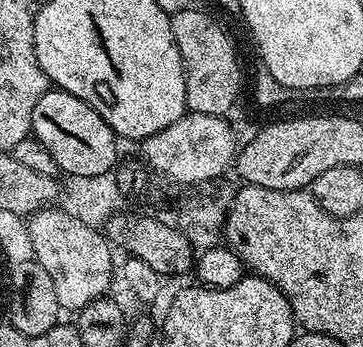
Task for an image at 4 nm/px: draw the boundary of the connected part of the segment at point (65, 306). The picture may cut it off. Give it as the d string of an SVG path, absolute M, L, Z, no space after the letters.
M58 208L41 209L26 219L34 261L49 272L57 300L64 311L78 312L96 298L110 291L113 247L98 229L83 222L80 216L69 216Z

